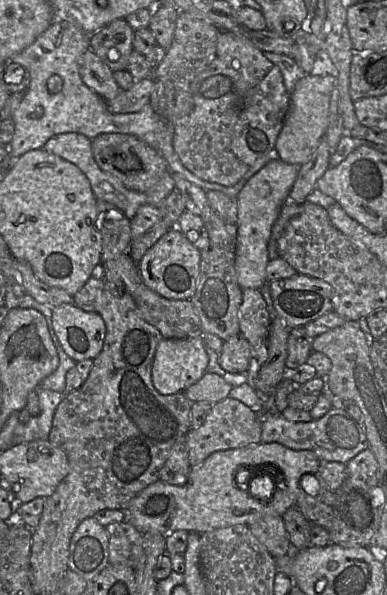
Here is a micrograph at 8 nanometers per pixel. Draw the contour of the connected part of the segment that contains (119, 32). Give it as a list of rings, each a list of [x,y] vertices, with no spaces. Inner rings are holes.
[[[116,19],[90,35],[90,49],[112,72],[127,71],[134,31],[125,19]]]

